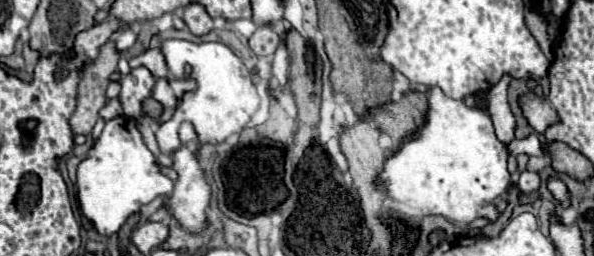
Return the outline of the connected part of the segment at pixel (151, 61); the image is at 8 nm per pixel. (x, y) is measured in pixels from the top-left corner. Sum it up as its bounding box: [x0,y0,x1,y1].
[130,35,168,79]

